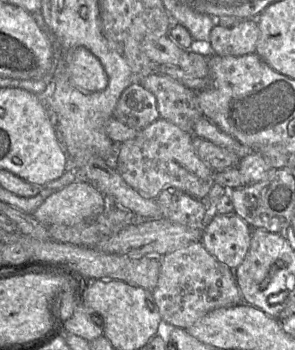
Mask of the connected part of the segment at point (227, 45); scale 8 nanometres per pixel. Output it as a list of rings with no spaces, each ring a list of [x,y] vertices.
[[[248,18],[233,27],[218,23],[210,33],[210,50],[220,56],[243,56],[256,52],[260,29],[256,18]]]

